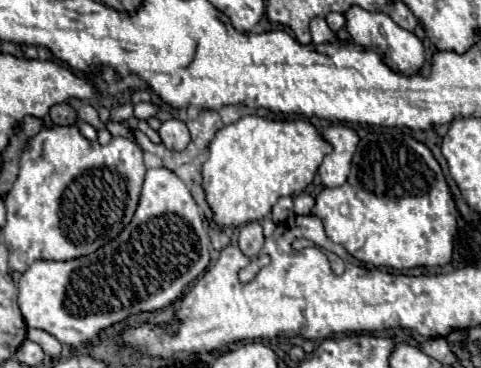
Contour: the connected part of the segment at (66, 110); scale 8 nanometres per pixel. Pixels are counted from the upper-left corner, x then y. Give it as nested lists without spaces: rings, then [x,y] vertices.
[[[57,104],[57,106],[53,106],[53,110],[49,112],[49,116],[51,116],[51,120],[57,126],[73,126],[73,124],[77,124],[77,114],[75,114],[75,110],[69,104]]]

